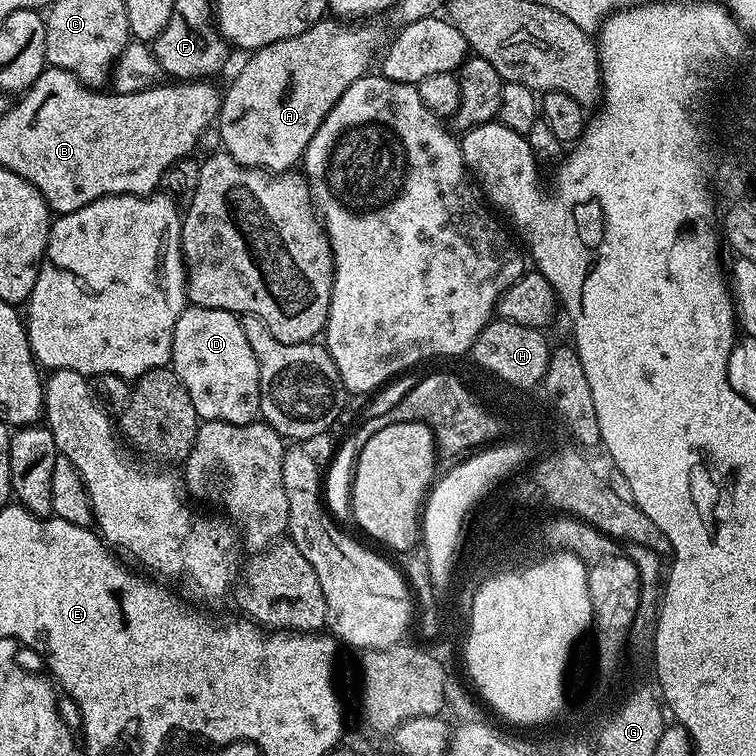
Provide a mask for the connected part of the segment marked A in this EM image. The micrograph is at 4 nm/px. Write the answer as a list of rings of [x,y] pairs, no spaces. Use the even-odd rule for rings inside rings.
[[[325,18],[294,38],[255,49],[220,101],[223,151],[247,168],[263,168],[273,174],[295,169],[338,98],[369,71],[376,32],[360,24]]]

